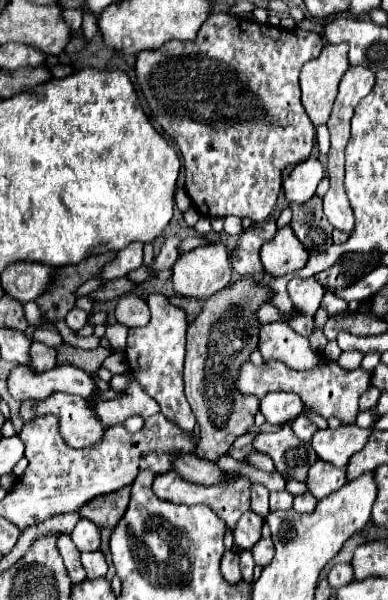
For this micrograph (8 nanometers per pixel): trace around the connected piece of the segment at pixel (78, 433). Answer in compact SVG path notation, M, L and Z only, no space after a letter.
M58 392L50 394L44 400L22 402L22 416L26 422L40 414L60 416L60 432L64 434L64 440L74 448L88 448L100 444L106 430L92 408L92 402L84 396Z

